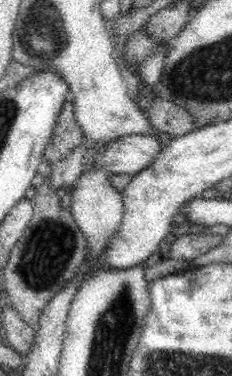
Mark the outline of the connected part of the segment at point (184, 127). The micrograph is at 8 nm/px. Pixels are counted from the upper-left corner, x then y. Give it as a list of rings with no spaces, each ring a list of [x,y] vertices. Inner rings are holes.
[[[159,97],[150,104],[147,116],[165,139],[183,136],[195,128],[187,110],[164,102]]]

